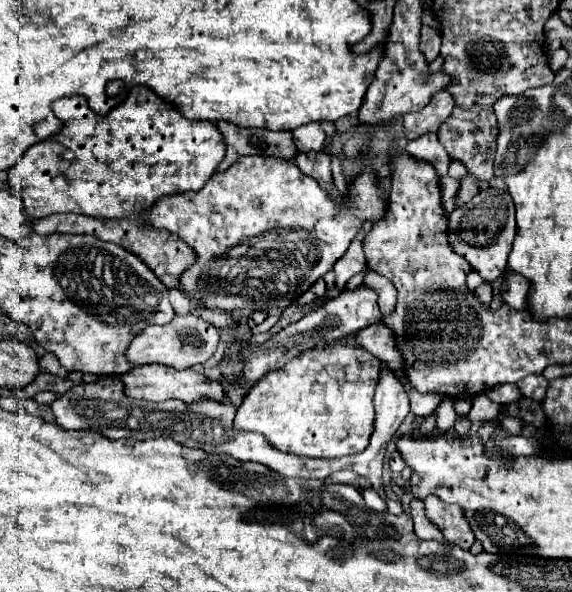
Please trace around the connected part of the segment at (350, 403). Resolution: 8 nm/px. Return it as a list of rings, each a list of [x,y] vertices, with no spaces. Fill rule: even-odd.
[[[358,346],[308,350],[290,366],[266,374],[244,396],[234,430],[260,432],[274,448],[310,458],[338,458],[368,446],[374,430],[374,390],[380,362]]]

